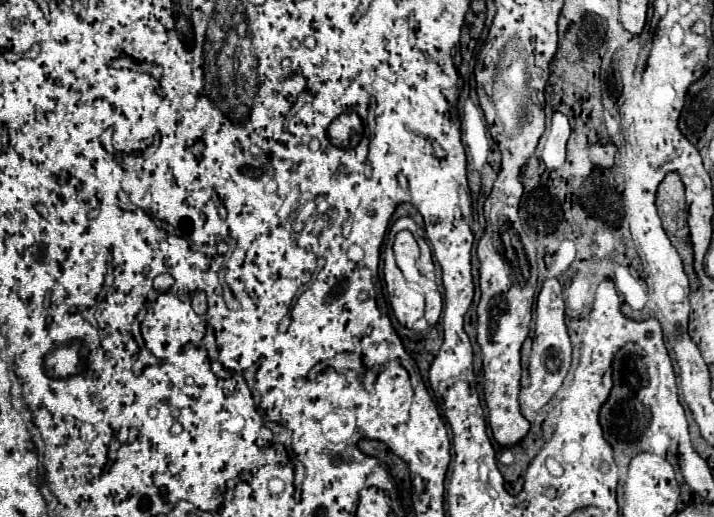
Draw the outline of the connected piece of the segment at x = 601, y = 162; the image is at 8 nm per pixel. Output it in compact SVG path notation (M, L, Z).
M597 142L589 150L591 162L601 168L611 168L613 166L613 156L615 156L615 146L611 142Z

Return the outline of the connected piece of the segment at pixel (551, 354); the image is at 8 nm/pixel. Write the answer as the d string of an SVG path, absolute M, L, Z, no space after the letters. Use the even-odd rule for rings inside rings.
M557 278L545 280L539 296L537 296L537 308L535 308L535 336L533 336L533 348L529 358L529 386L521 392L521 404L539 410L543 408L559 390L563 384L567 370L571 366L571 340L565 326L565 306L561 296L561 284Z

